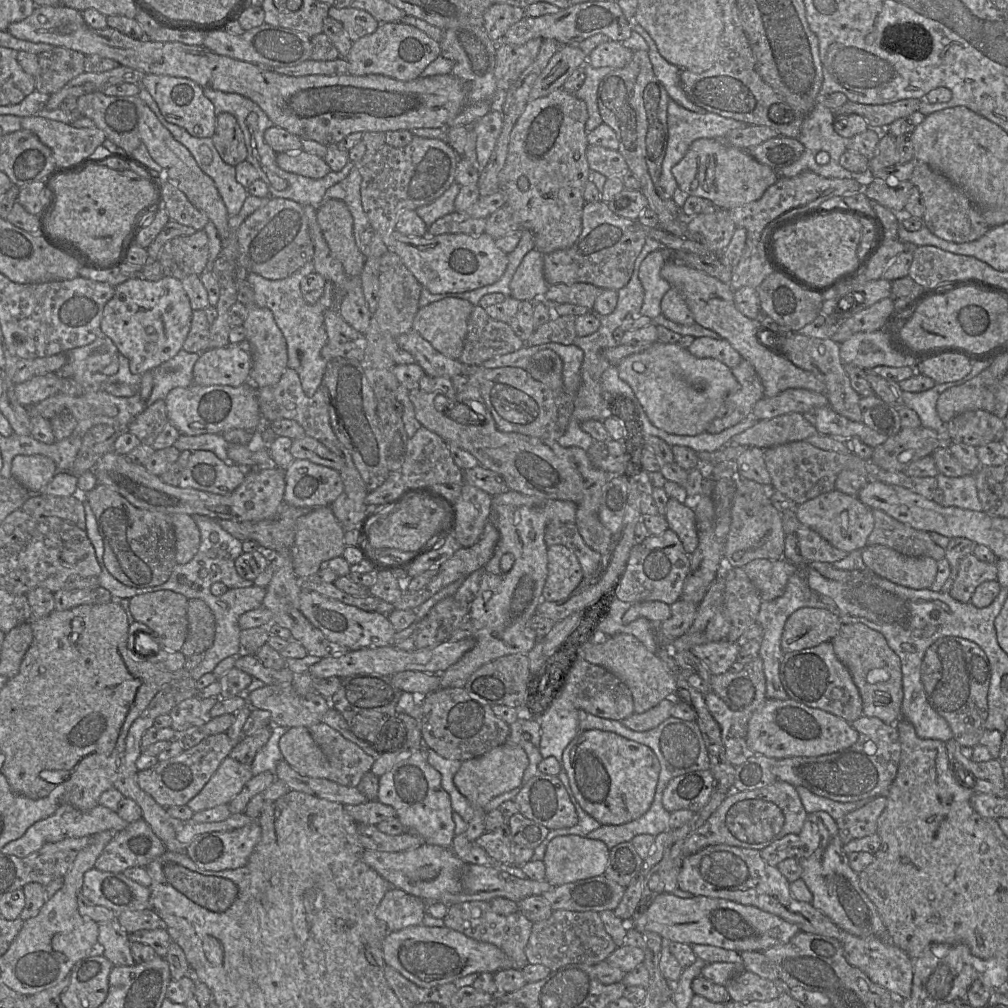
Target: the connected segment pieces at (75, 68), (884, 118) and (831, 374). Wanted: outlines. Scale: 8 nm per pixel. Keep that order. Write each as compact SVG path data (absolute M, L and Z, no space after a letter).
M53 47L52 50L37 55L39 71L36 76L35 90L52 95L61 90L70 80L85 72L86 55L65 47Z
M916 98L902 99L881 105L866 105L848 100L841 107L832 111L834 115L861 115L865 118L870 128L885 129L895 120L918 111L919 105L920 100Z
M762 328L757 332L760 337L770 345L775 347L775 350L791 361L795 366L813 373L825 385L825 395L829 400L829 405L838 414L855 422L862 422L863 416L860 409L859 401L861 396L852 388L849 376L847 375L844 364L840 356L840 344L832 338L820 339L798 334L796 331L779 333L775 338L771 334L773 331Z

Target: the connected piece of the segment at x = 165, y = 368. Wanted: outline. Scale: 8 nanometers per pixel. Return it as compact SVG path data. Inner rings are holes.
M181 349L173 358L154 368L153 389L147 406L157 400L165 400L174 388L193 385L193 367L199 355L200 353L189 353Z

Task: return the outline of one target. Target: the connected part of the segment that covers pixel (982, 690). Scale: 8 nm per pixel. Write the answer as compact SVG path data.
M945 636L931 644L920 665L921 684L932 708L949 724L960 746L979 744L988 717L987 696L991 680L989 659L975 642L958 636Z

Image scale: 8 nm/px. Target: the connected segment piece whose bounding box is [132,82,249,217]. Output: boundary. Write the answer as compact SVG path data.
M132 83L132 84L139 84L140 91L138 93L138 96L140 99L143 100L143 102L149 106L149 108L154 112L160 123L169 130L169 132L173 135L173 137L183 144L191 153L193 158L195 159L197 165L199 168L208 175L215 183L215 186L219 192L219 195L221 196L223 203L227 209L227 213L229 217L235 217L239 214L244 201L248 197L247 189L242 186L240 183L237 182L236 176L235 176L235 167L226 164L218 154L216 148L214 147L212 138L196 138L193 137L186 131L184 128L167 122L164 117L162 116L162 113L155 102L155 100L152 98L152 96L149 94L147 89L142 85L142 83Z

